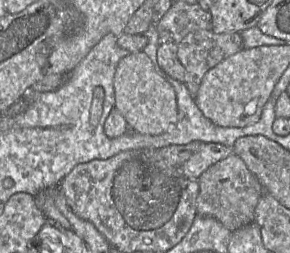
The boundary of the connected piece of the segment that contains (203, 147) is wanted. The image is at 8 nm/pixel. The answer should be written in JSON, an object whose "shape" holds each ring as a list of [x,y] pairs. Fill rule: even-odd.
{"shape":[[[202,143],[195,153],[179,168],[182,174],[198,180],[201,174],[218,161],[234,154],[233,147],[219,143]]]}

